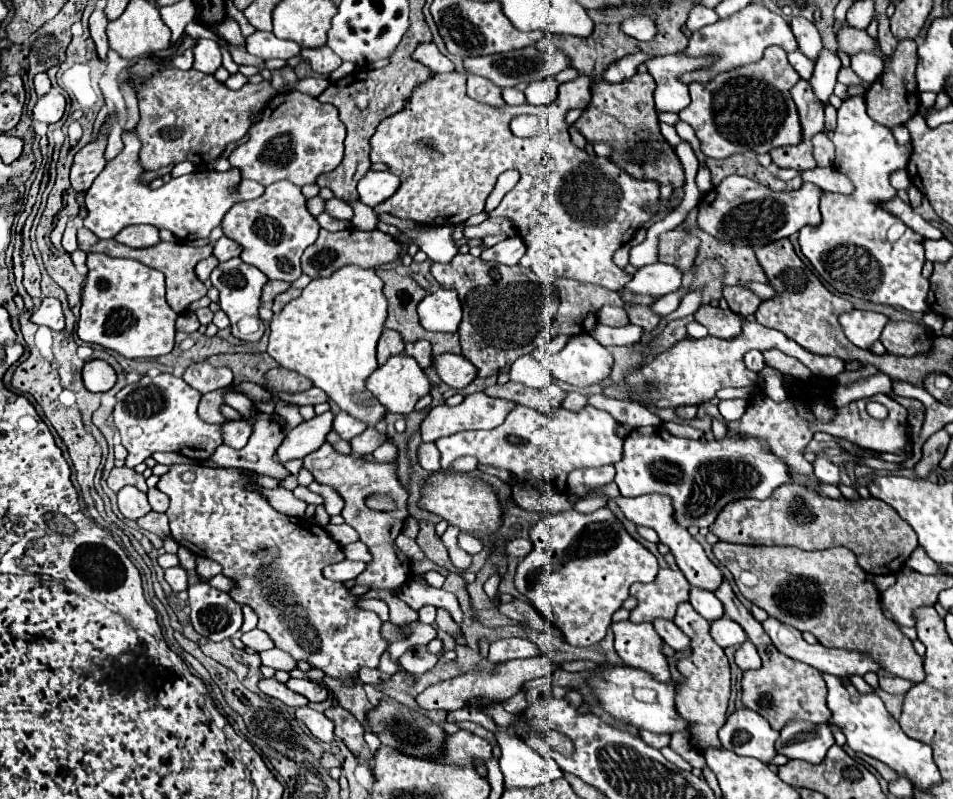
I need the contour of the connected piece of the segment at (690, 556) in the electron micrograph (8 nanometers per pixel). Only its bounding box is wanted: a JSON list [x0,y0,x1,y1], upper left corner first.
[611,493,723,591]

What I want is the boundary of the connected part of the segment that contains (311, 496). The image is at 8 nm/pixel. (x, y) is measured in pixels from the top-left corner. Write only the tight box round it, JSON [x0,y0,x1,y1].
[293,485,323,506]

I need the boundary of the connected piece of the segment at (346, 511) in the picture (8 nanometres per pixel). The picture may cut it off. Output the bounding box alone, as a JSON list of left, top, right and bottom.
[303,441,411,591]

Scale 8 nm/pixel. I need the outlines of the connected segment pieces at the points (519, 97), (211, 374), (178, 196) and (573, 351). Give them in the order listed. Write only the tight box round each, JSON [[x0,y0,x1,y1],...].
[[501,89,525,105],[183,365,233,393],[85,131,241,241],[549,333,613,387]]

